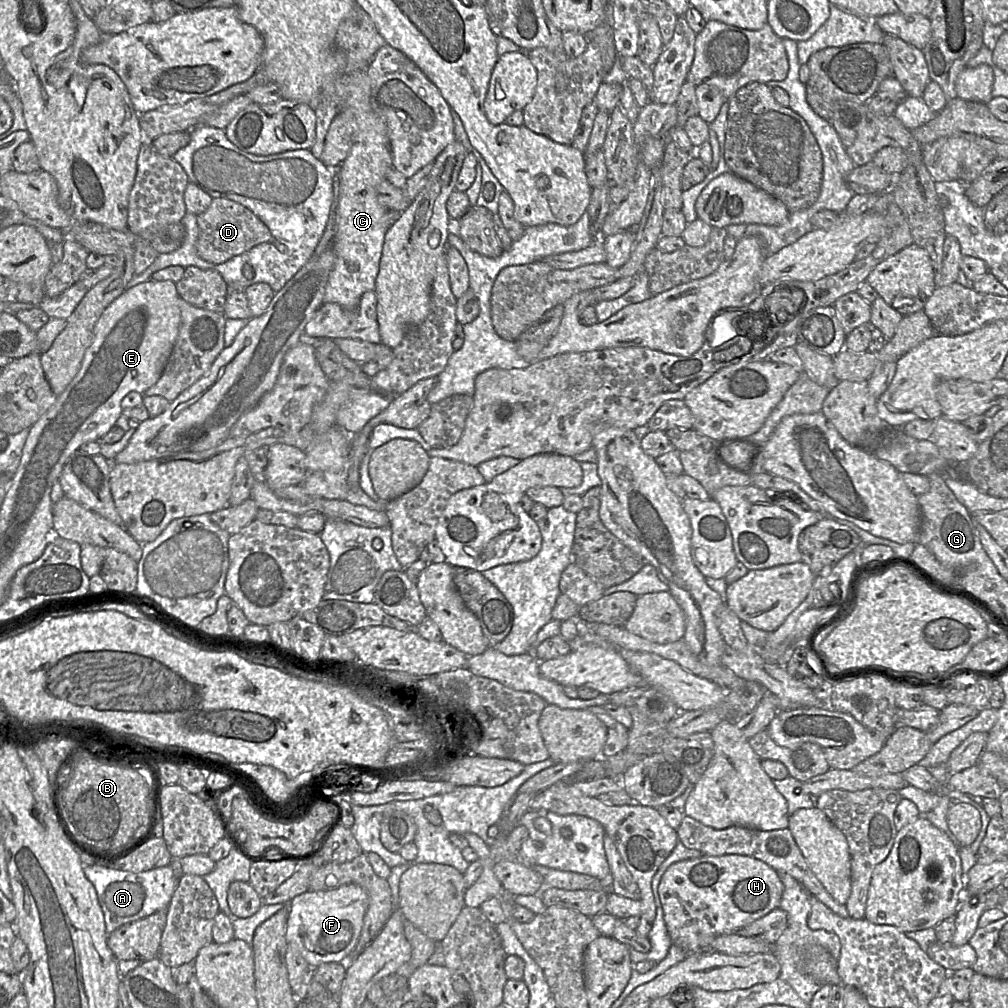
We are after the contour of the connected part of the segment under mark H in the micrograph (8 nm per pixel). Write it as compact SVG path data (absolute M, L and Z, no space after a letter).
M701 855L670 865L658 886L663 916L672 944L687 954L710 952L713 939L743 927L779 908L784 891L779 873L747 855Z

